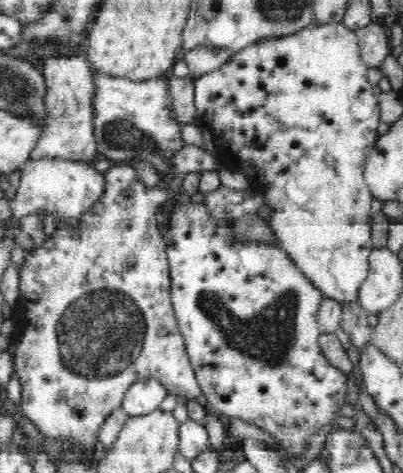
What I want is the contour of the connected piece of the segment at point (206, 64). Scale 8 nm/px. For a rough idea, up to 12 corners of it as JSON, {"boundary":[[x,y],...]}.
{"boundary":[[197,45],[180,57],[198,77],[221,67],[234,52]]}

